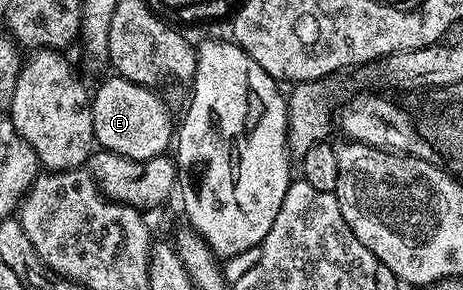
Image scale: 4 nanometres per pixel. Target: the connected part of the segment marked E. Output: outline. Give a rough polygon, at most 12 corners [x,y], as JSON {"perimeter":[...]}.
{"perimeter":[[110,76],[93,90],[95,142],[133,160],[168,153],[155,90]]}

